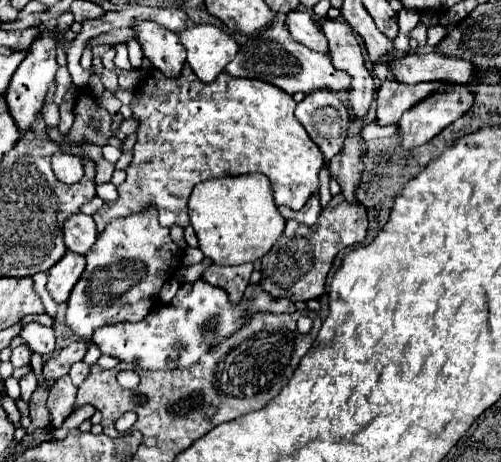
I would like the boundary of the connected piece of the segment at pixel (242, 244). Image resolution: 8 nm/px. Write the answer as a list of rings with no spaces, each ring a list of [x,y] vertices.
[[[262,174],[224,176],[224,178],[200,182],[190,194],[188,216],[190,216],[190,224],[194,226],[194,232],[198,236],[198,248],[204,252],[204,256],[212,258],[214,264],[222,264],[222,266],[256,262],[274,246],[274,242],[284,232],[284,224],[286,224],[286,220],[282,218],[282,214],[278,212],[278,208],[274,204],[272,184]]]

